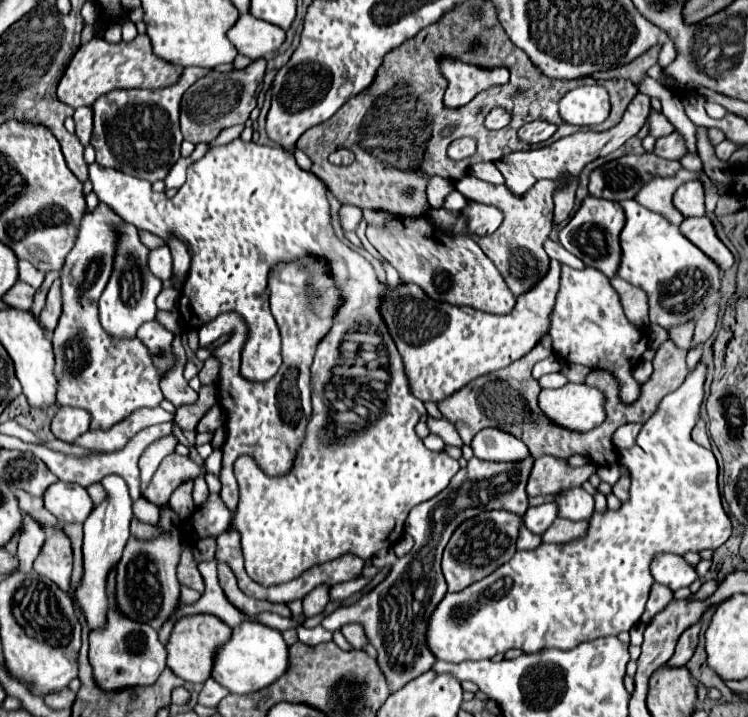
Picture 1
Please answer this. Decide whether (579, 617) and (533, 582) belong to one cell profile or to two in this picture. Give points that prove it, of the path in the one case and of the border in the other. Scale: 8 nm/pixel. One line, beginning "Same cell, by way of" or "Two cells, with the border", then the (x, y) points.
Same cell, by way of (572, 609)

